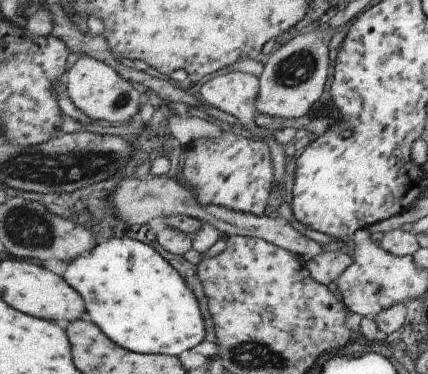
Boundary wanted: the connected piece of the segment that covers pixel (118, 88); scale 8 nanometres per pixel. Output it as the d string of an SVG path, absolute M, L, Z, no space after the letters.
M86 54L79 55L71 62L66 74L66 93L72 102L90 118L110 122L128 123L140 110L142 94L111 68Z

